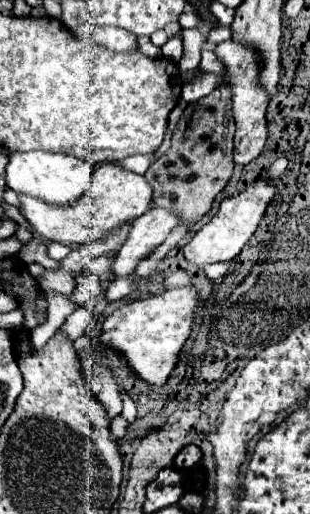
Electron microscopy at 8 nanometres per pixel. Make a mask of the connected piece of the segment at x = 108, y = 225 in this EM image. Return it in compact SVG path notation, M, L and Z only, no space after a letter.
M102 163L96 169L96 177L82 199L68 203L66 207L54 207L52 203L42 203L40 199L18 193L20 213L30 223L30 229L40 235L44 241L58 241L64 245L84 245L102 239L112 229L120 227L126 221L132 221L150 209L152 187L144 175L124 171L112 163Z

